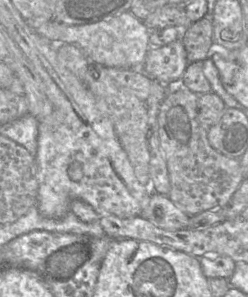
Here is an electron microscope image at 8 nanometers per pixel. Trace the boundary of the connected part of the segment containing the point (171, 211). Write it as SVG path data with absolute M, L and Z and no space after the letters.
M157 192L147 197L147 205L140 216L161 229L171 231L188 229L191 217L176 206L168 196Z

